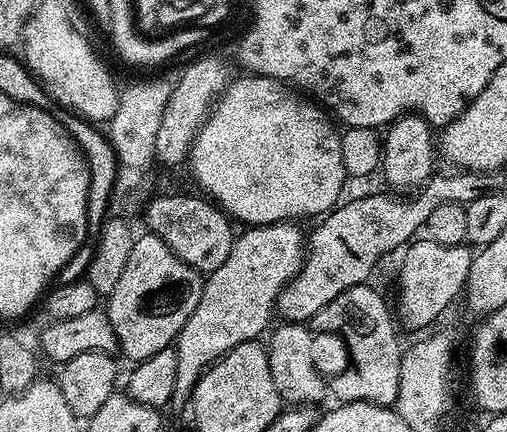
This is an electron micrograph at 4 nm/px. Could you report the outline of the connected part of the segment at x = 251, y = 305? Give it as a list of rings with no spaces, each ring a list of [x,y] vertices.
[[[294,222],[255,224],[247,227],[246,233],[243,236],[241,233],[235,239],[228,258],[224,258],[221,266],[216,266],[216,270],[205,277],[200,302],[196,302],[196,310],[188,314],[188,322],[184,322],[184,326],[178,331],[177,340],[172,345],[176,354],[176,382],[172,399],[174,404],[185,405],[194,393],[194,387],[202,373],[224,354],[228,354],[228,350],[249,340],[258,340],[261,332],[265,333],[271,327],[270,315],[275,315],[280,290],[284,290],[286,283],[302,269],[304,232],[302,236],[297,227],[301,228]]]

